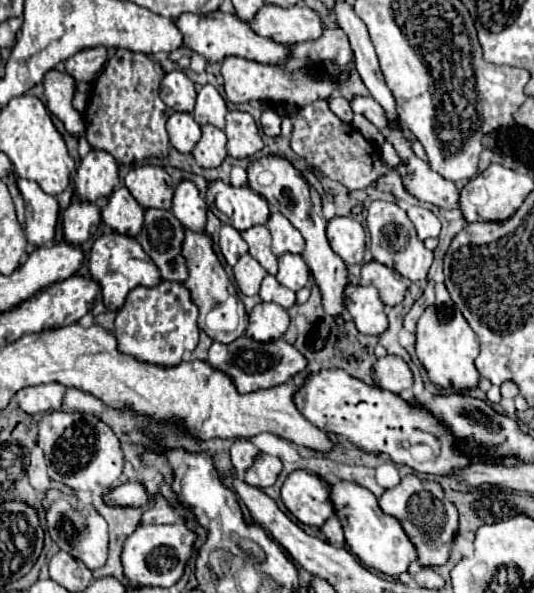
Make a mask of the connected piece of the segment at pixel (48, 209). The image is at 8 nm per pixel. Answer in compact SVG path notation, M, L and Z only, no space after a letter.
M18 179L18 189L26 205L26 241L42 247L54 239L58 223L58 201L44 193L34 181Z

